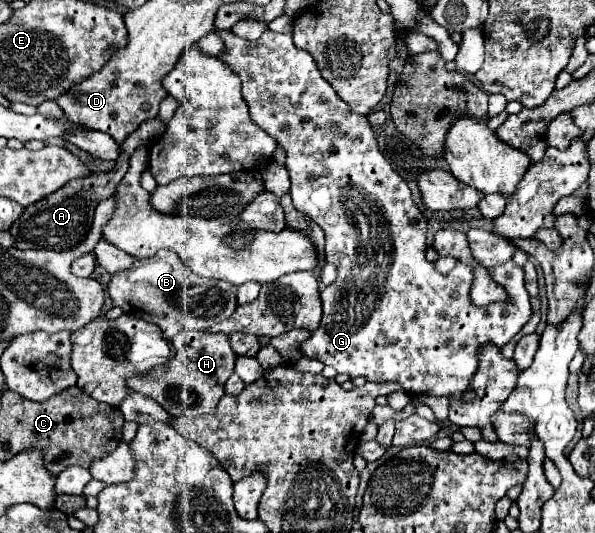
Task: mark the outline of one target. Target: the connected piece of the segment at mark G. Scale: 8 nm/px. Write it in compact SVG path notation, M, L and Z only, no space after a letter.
M231 31L227 33L219 33L219 37L225 41L225 51L223 55L219 55L219 59L223 59L225 65L229 65L243 81L243 97L249 105L249 113L251 113L251 119L265 131L269 133L279 145L285 147L287 151L287 169L291 173L291 191L289 195L293 197L293 205L297 211L301 211L305 217L309 217L311 221L315 221L323 233L325 233L325 255L327 255L327 261L335 263L337 269L339 269L339 275L337 275L337 281L331 283L327 289L321 291L321 301L323 301L323 321L319 325L317 331L311 333L309 341L305 341L301 345L301 351L311 357L311 359L317 359L321 361L323 365L329 365L333 367L337 373L349 373L351 377L365 377L367 381L371 383L397 383L403 391L407 391L409 395L435 395L435 397L461 397L475 371L477 371L477 363L479 363L479 353L483 349L483 345L495 345L495 347L503 347L507 345L521 329L523 325L531 319L531 303L529 303L529 295L523 287L523 269L519 265L515 265L513 261L507 261L503 265L497 265L497 267L491 267L487 269L491 279L501 285L505 291L507 291L507 301L501 301L501 303L489 303L485 307L477 307L471 303L469 299L469 293L471 293L471 283L473 283L473 269L471 265L461 265L457 263L457 271L453 273L439 273L433 263L427 261L425 253L427 253L427 239L425 239L425 217L423 213L419 211L419 207L413 203L411 199L411 189L409 185L403 181L403 177L389 165L389 161L385 161L385 157L381 155L379 147L377 147L377 141L375 141L375 133L371 129L371 125L367 125L367 117L365 115L357 115L357 113L351 113L351 109L347 109L347 103L339 99L339 95L335 93L335 89L331 89L331 85L321 77L319 69L317 69L317 63L315 59L307 53L307 51L301 51L293 45L293 39L291 35L283 35L283 33L273 33L273 31L265 31L263 37L259 37L259 41L243 41L239 37L235 37Z

